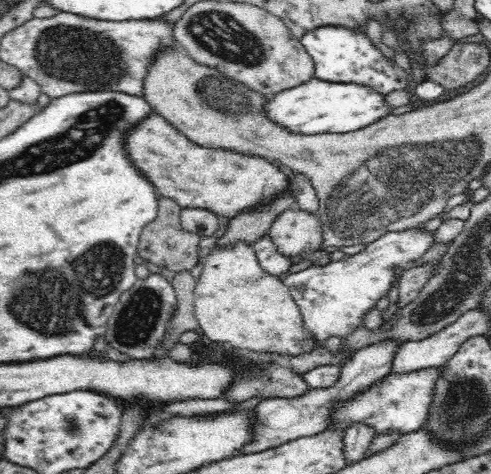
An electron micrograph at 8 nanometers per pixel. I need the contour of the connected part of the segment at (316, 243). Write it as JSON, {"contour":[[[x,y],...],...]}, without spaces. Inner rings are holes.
{"contour":[[[294,206],[273,220],[268,234],[283,255],[303,255],[317,266],[330,262],[329,254],[321,251],[323,235],[319,215],[311,215]]]}

